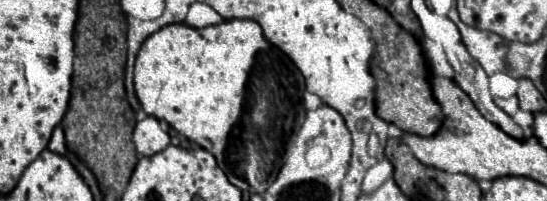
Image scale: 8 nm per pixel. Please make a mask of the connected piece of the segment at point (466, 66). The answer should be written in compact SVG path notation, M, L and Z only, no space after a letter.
M449 27L449 31L445 33L445 41L443 41L445 53L449 63L455 69L455 83L471 97L473 105L479 109L479 113L489 119L493 125L497 125L503 133L507 133L509 137L517 139L517 141L525 141L525 133L523 129L511 119L511 115L507 115L503 109L499 109L489 93L487 87L487 73L481 69L481 65L477 61L473 61L473 57L469 57L469 53L465 51L465 47L459 41L459 33L455 27Z

